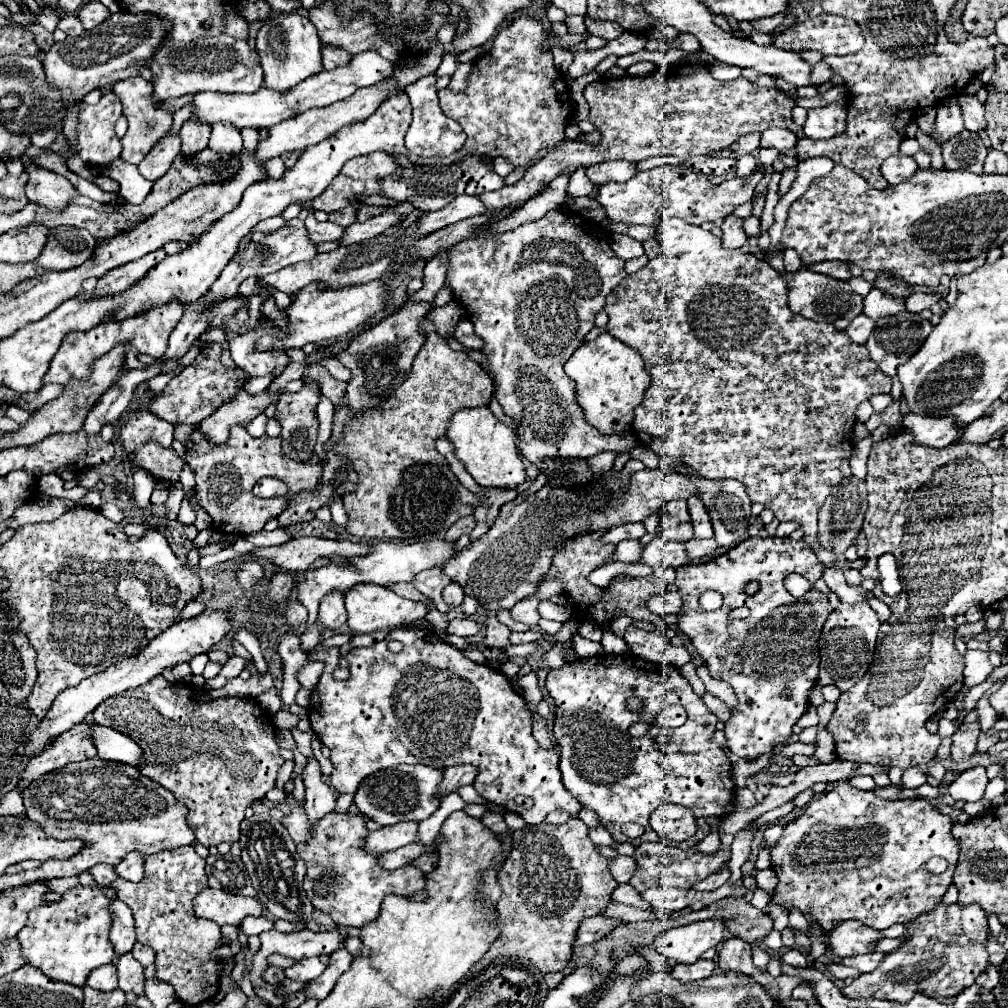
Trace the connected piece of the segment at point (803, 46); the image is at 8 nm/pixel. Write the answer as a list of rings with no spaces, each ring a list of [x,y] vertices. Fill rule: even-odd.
[[[820,14],[820,16],[810,18],[806,22],[798,22],[794,28],[786,28],[786,32],[782,32],[774,38],[774,46],[794,50],[794,52],[818,50],[824,56],[828,56],[828,54],[854,54],[864,46],[864,34],[854,20],[848,20],[842,16],[832,16],[832,14]]]

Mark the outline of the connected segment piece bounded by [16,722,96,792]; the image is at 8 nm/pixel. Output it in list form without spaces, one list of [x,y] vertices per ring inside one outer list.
[[[90,722],[76,724],[68,732],[54,738],[40,754],[32,756],[26,762],[24,772],[20,774],[16,788],[22,792],[24,788],[28,788],[28,784],[32,784],[34,780],[40,780],[46,772],[62,768],[70,762],[82,762],[96,756],[96,746],[88,738],[88,728],[90,728]]]

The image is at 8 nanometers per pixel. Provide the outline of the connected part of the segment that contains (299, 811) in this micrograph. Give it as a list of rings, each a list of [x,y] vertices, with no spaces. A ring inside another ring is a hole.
[[[292,796],[286,798],[286,804],[292,808],[292,814],[284,816],[282,824],[296,842],[300,856],[304,858],[308,868],[304,878],[304,890],[310,902],[318,910],[330,914],[336,924],[360,928],[362,924],[378,918],[380,904],[388,894],[410,896],[424,888],[424,874],[412,864],[406,864],[398,870],[384,870],[376,864],[376,856],[370,856],[360,848],[360,840],[366,832],[366,824],[360,816],[330,812],[318,822],[318,826],[310,834],[304,808],[298,806]]]

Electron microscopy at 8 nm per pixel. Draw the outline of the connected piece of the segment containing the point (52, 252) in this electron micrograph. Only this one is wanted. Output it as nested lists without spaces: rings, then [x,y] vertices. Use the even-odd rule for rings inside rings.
[[[58,226],[48,234],[48,242],[38,258],[38,264],[46,270],[68,270],[84,264],[96,246],[96,238],[92,238],[86,230]]]

